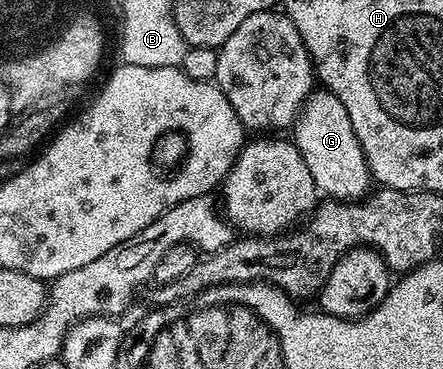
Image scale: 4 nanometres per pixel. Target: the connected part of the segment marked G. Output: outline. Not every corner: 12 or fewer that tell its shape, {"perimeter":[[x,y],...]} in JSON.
{"perimeter":[[313,90],[296,148],[321,196],[359,201],[374,180],[346,105]]}

